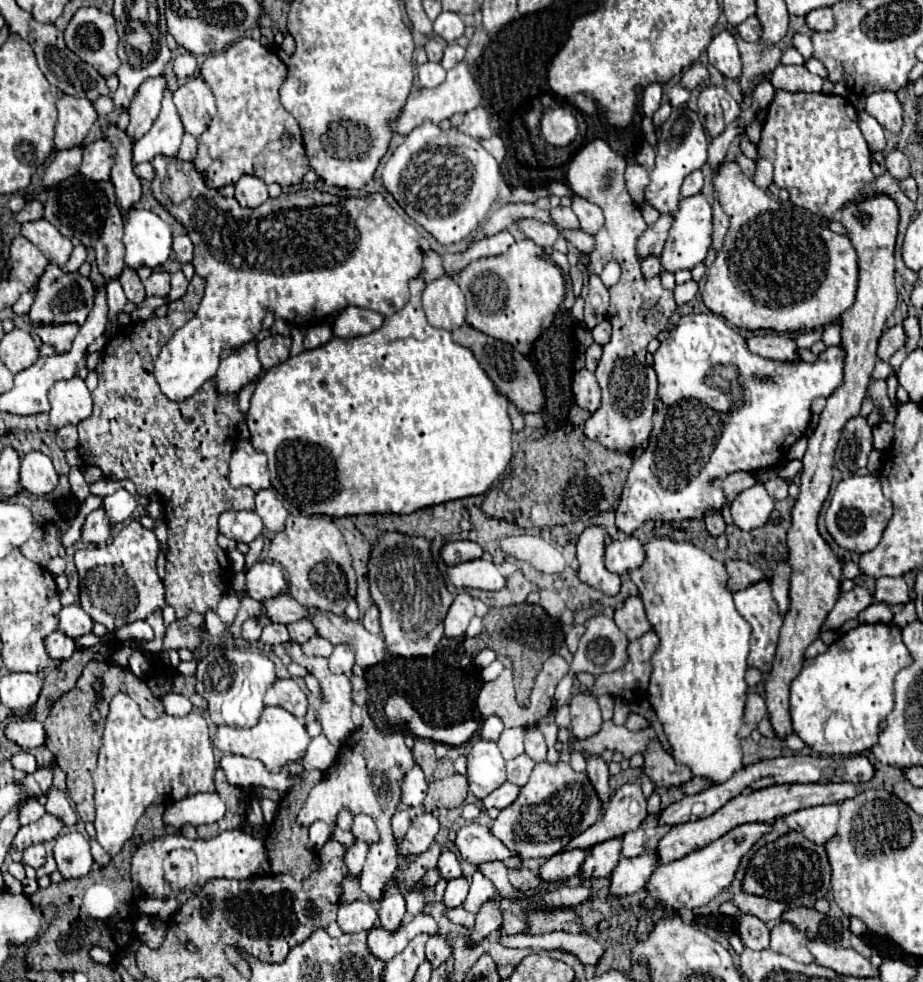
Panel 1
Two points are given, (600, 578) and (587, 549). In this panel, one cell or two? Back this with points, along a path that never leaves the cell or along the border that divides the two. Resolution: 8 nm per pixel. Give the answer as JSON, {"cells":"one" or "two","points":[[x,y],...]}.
{"cells":"one","points":[[594,564]]}

